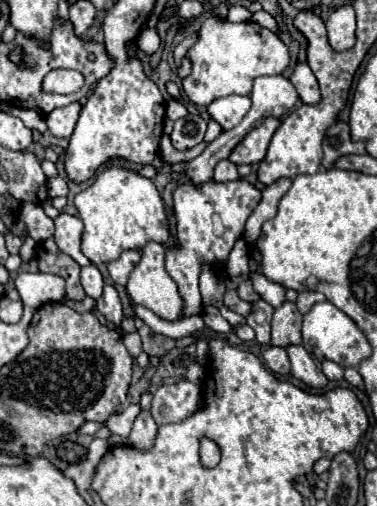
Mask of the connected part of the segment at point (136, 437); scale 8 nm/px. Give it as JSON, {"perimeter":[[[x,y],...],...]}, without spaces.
{"perimeter":[[[150,391],[142,393],[142,397],[140,397],[140,407],[142,407],[142,411],[138,413],[138,417],[136,417],[136,421],[134,421],[134,429],[132,429],[132,433],[128,435],[128,443],[130,443],[132,447],[148,449],[148,447],[152,447],[152,443],[154,443],[158,425],[154,423],[152,415],[150,415],[150,403],[152,403],[152,393],[150,393]]]}

